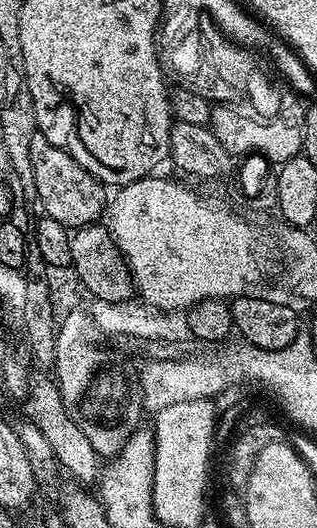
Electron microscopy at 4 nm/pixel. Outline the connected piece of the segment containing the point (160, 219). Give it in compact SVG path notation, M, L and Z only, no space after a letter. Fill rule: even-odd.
M149 175L138 179L129 185L119 186L115 190L116 193L111 194L110 200L105 204L102 224L108 233L114 239L114 243L118 247L118 251L122 251L122 255L128 264L128 270L132 272L132 283L135 292L138 294L139 300L147 305L153 305L161 311L173 311L172 309L181 309L187 311L192 306L209 301L215 297L221 299L231 299L233 297L243 297L260 281L260 257L256 254L256 233L252 230L252 225L244 217L239 217L230 206L224 201L219 201L216 197L203 197L200 193L195 193L188 185L183 185L180 181L171 181L168 177L156 177L160 175Z

